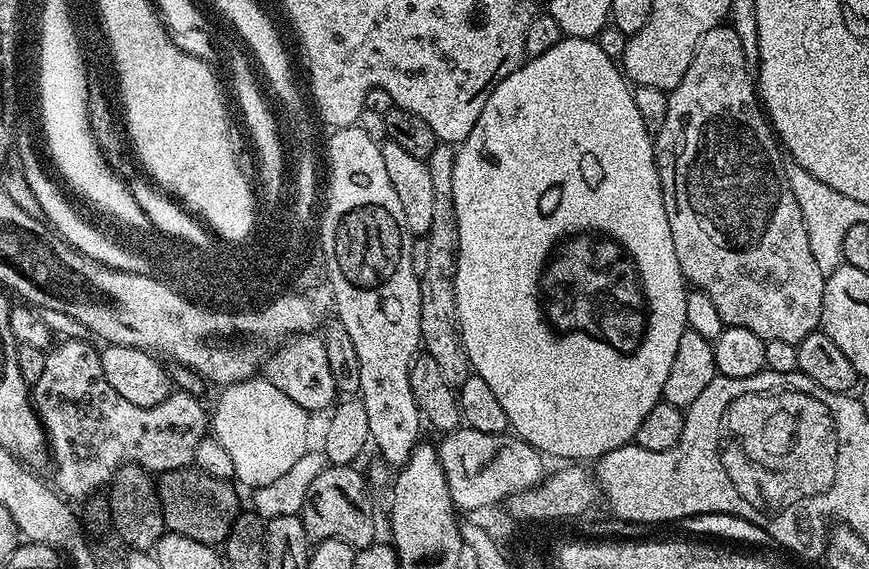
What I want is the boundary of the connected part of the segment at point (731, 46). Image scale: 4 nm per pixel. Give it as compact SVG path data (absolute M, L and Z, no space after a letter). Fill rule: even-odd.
M722 23L714 30L706 30L694 50L694 58L690 62L690 70L682 74L682 82L667 93L668 109L666 122L662 123L660 132L654 136L656 150L656 169L660 172L660 189L664 195L666 218L670 222L670 238L674 238L674 254L678 254L680 269L685 281L693 289L702 291L714 302L718 314L729 328L745 328L750 334L758 334L763 340L777 340L798 345L806 334L817 331L822 324L822 298L826 277L818 270L818 262L814 262L814 253L810 251L810 238L806 234L806 222L802 222L802 210L798 210L798 201L794 198L794 190L790 190L790 182L786 178L785 157L781 145L772 130L768 117L761 105L758 95L758 84L754 72L747 68L745 55L742 52L741 39L733 28Z

